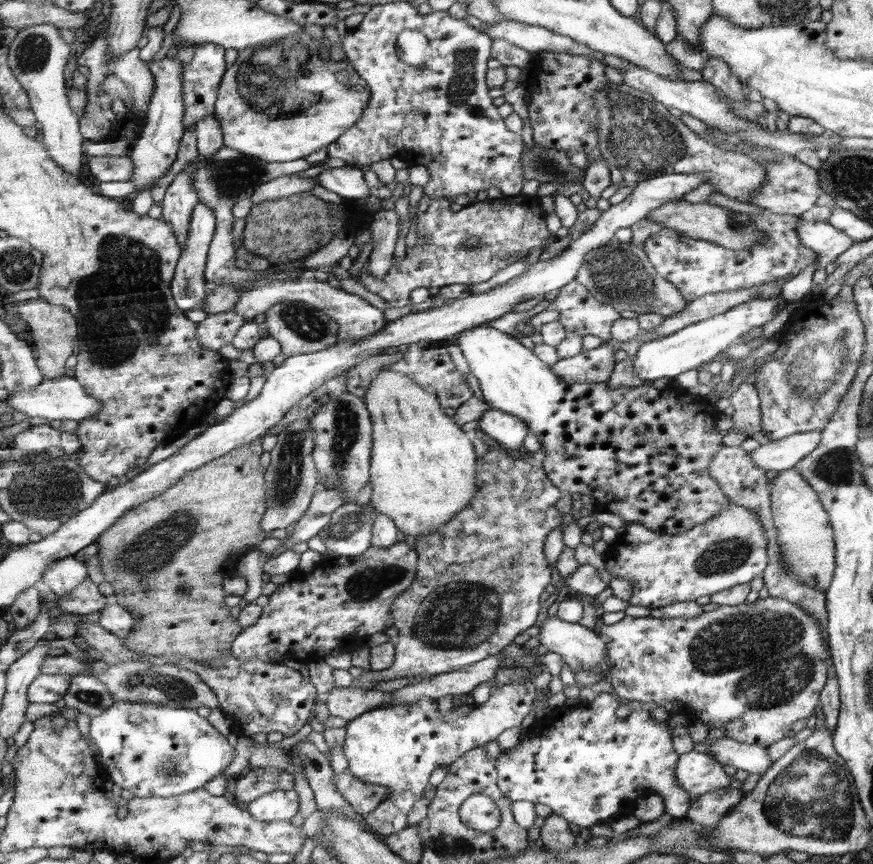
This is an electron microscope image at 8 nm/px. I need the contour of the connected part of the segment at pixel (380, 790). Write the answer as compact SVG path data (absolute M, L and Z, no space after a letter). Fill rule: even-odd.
M349 770L335 774L333 783L336 790L345 796L354 810L364 816L389 797L389 790L385 786L368 784L356 778Z

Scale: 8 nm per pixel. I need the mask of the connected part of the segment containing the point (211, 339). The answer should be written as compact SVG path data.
M234 308L226 312L207 314L206 318L198 323L197 337L202 346L216 352L224 344L230 344L238 328L247 321L247 318L237 313Z

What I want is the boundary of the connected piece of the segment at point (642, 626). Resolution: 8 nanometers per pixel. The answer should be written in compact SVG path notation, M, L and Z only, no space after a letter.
M772 596L758 599L754 604L747 600L736 606L722 606L712 612L704 614L694 619L668 618L660 619L655 617L633 618L626 616L617 624L607 626L601 624L597 627L597 634L601 636L602 641L606 643L606 655L608 655L608 667L610 676L609 682L612 683L616 694L620 698L629 701L649 703L654 702L658 706L663 706L668 701L678 702L679 712L691 717L691 720L700 721L702 724L708 724L712 728L724 728L725 736L738 742L749 745L770 745L774 742L786 738L788 730L792 730L792 724L800 718L809 718L814 712L814 706L818 704L818 694L820 690L825 689L828 682L828 672L830 666L830 650L827 642L827 632L816 619L810 617L806 611L802 611L799 606L793 602L788 602L784 598L774 598Z

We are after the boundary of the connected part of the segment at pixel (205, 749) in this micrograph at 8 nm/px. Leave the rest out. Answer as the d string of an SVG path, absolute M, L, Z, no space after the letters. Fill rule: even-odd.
M115 701L110 708L92 718L90 738L98 747L106 775L110 776L116 786L130 790L138 798L168 798L202 789L207 782L215 780L235 758L235 749L208 718L198 715L196 709L162 703Z

